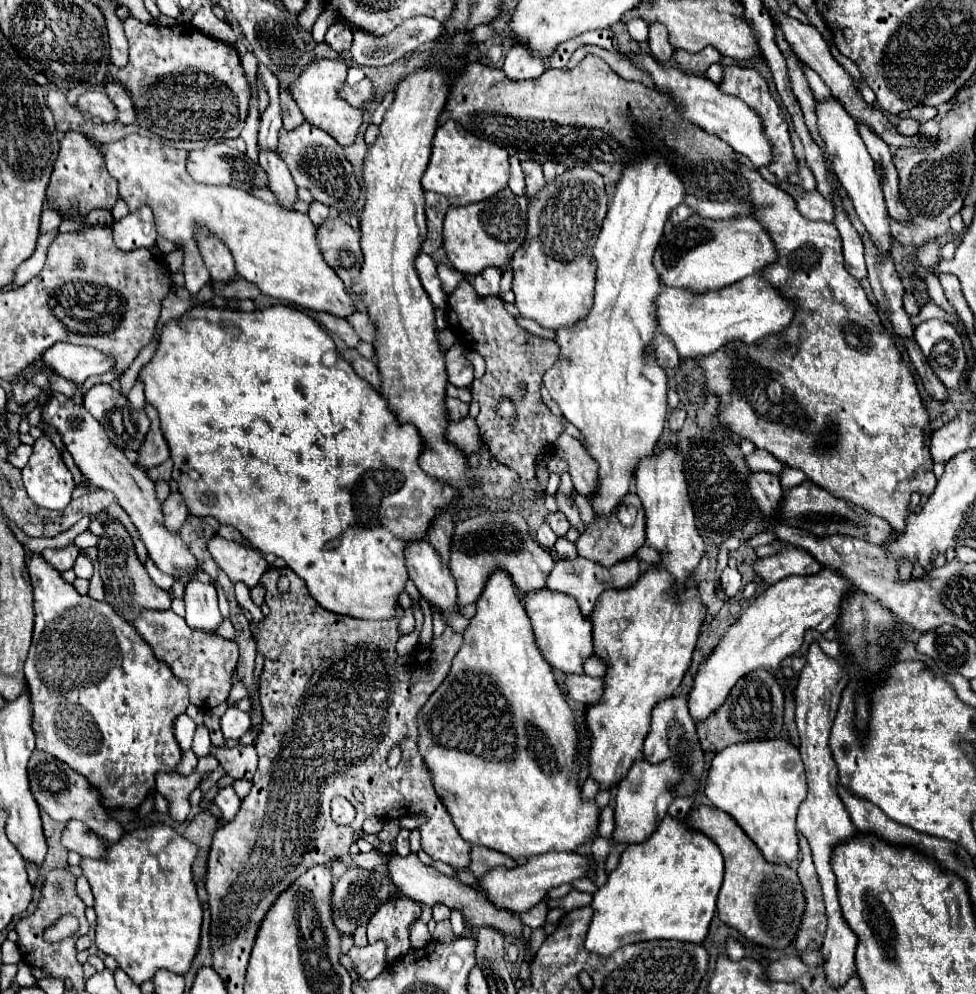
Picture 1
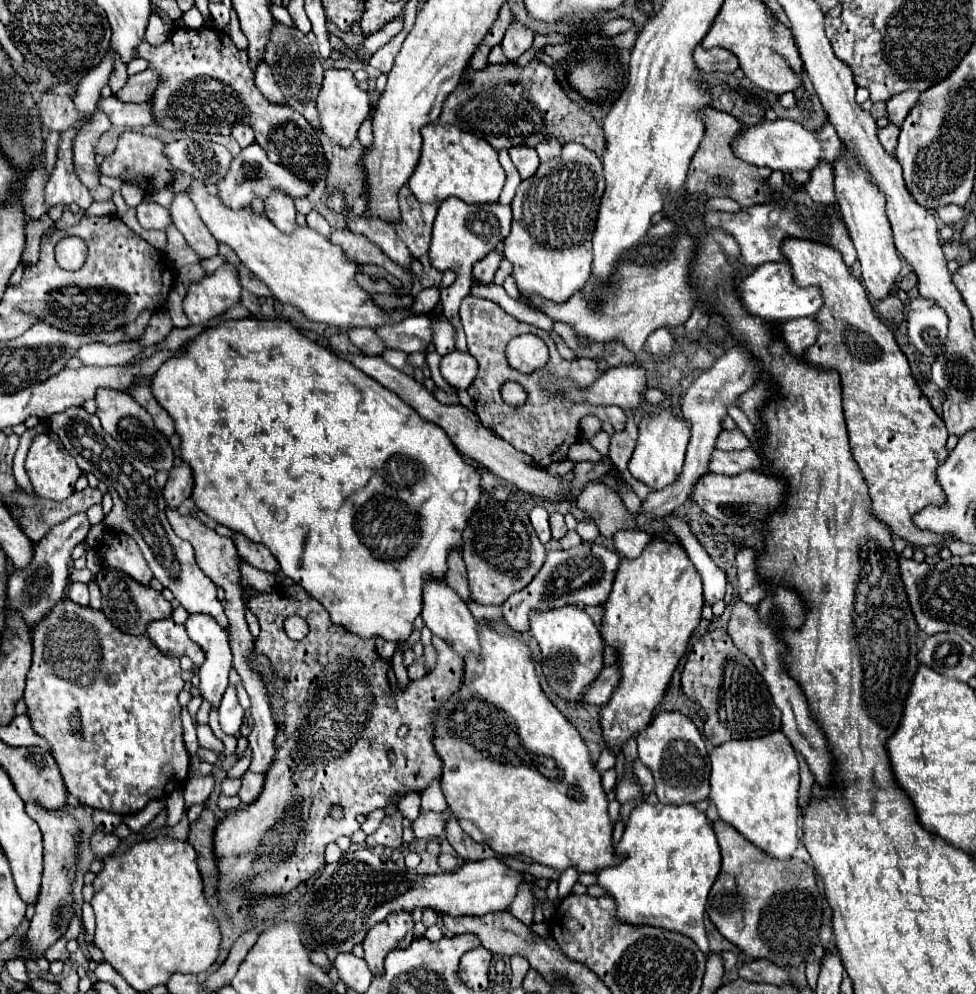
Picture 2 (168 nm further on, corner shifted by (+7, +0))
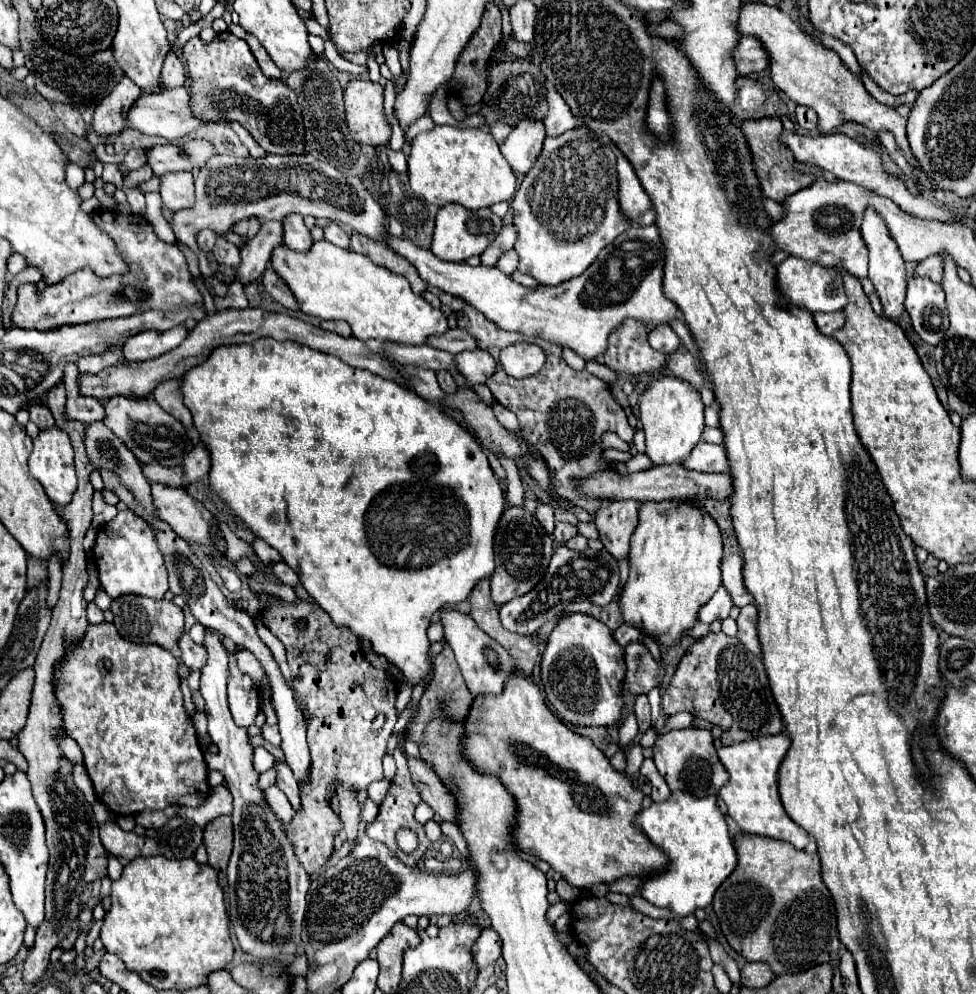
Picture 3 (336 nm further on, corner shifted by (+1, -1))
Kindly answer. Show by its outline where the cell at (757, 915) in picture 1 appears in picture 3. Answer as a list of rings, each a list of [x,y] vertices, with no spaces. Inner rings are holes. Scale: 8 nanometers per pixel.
[[[744,832],[734,838],[734,848],[738,864],[712,902],[728,944],[748,962],[768,962],[774,974],[834,964],[840,950],[836,910],[820,876],[818,854]]]

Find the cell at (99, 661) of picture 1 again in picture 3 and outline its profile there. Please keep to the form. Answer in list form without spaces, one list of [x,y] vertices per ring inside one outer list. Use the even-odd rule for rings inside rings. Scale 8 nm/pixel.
[[[102,622],[102,624],[88,624],[88,632],[84,634],[84,640],[80,640],[80,648],[76,648],[76,652],[72,652],[72,656],[68,656],[68,664],[64,664],[64,666],[60,664],[60,668],[56,668],[56,676],[52,680],[52,686],[56,688],[56,700],[60,700],[62,728],[82,748],[84,766],[86,766],[88,776],[94,784],[96,798],[102,800],[112,812],[134,814],[134,812],[142,812],[142,810],[162,810],[166,806],[192,806],[192,808],[196,808],[206,800],[206,796],[210,792],[210,786],[206,782],[208,768],[204,762],[204,754],[200,750],[192,720],[188,720],[188,714],[184,712],[184,706],[182,706],[180,676],[178,676],[180,664],[182,664],[182,660],[172,656],[172,652],[168,652],[166,648],[160,648],[158,644],[132,644],[116,632],[114,624]]]

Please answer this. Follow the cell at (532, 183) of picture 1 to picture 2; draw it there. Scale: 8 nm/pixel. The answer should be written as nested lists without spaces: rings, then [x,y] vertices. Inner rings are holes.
[[[516,145],[516,147],[510,147],[508,153],[510,153],[510,159],[512,159],[512,163],[518,169],[522,179],[528,179],[530,175],[534,175],[534,171],[538,169],[538,163],[540,163],[534,147]]]

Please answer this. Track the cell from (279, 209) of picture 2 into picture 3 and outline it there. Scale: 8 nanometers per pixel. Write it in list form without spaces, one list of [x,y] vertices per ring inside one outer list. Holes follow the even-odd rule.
[[[286,216],[282,220],[282,228],[284,228],[284,244],[288,244],[288,248],[292,250],[308,250],[312,246],[312,238],[310,238],[310,230],[306,228],[302,216]]]

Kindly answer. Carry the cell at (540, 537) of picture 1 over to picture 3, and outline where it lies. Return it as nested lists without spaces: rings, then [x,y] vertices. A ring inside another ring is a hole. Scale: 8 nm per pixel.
[[[538,502],[536,518],[538,518],[538,522],[544,526],[544,530],[546,530],[548,534],[552,534],[552,532],[554,532],[554,514],[552,514],[552,508],[550,508],[548,504]]]

